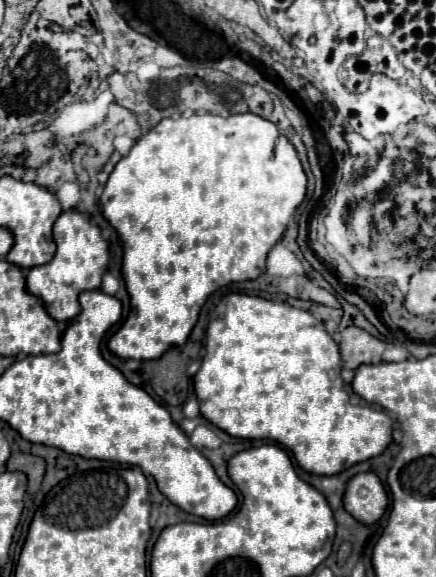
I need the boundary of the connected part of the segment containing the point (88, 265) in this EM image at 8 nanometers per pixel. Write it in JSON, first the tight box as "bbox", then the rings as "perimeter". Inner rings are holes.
{"bbox":[26,211,110,321],"perimeter":[[[64,211],[54,223],[54,241],[58,245],[56,255],[50,263],[32,267],[26,275],[26,287],[32,295],[44,301],[46,311],[56,321],[70,321],[80,313],[78,295],[88,289],[98,289],[102,283],[102,275],[106,271],[110,259],[110,247],[102,239],[98,225],[90,223],[90,219],[76,211]]]}

